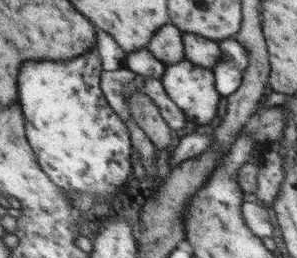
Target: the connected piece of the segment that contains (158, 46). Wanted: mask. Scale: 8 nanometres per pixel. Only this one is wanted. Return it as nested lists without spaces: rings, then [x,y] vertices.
[[[168,23],[159,27],[147,45],[147,51],[159,60],[164,67],[185,59],[181,41],[181,31]]]

